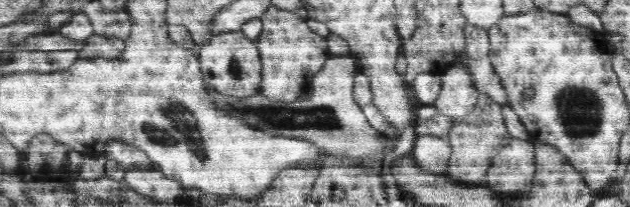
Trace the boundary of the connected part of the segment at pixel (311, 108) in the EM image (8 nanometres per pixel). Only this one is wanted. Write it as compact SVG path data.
M335 55L331 57L325 67L310 79L312 89L309 99L299 98L293 103L277 103L263 95L254 95L250 98L239 99L216 92L211 87L209 91L214 95L219 107L225 111L231 111L245 123L253 127L259 127L273 136L283 136L312 141L324 154L333 156L349 156L359 160L371 159L381 161L385 166L392 159L395 141L387 139L387 135L381 135L366 118L362 107L355 101L352 94L355 74L360 70L356 59Z

